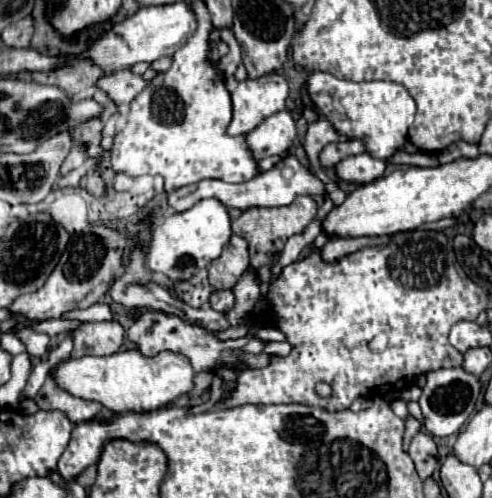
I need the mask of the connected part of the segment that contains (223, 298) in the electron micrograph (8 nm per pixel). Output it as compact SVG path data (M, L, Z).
M221 290L221 292L213 292L213 296L211 296L211 308L213 310L219 310L219 312L223 312L223 314L227 314L231 308L233 308L233 304L235 304L235 296L233 296L233 292L231 290Z

